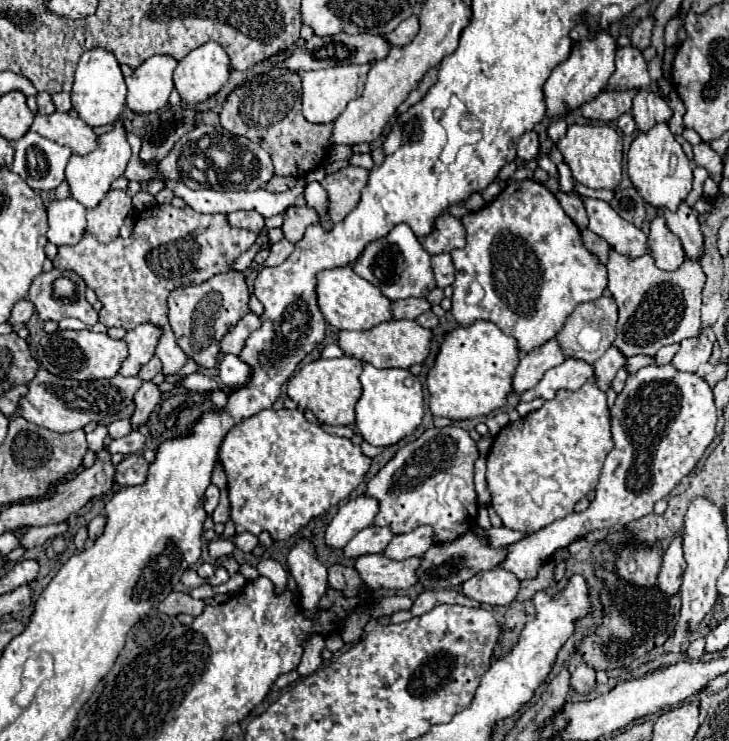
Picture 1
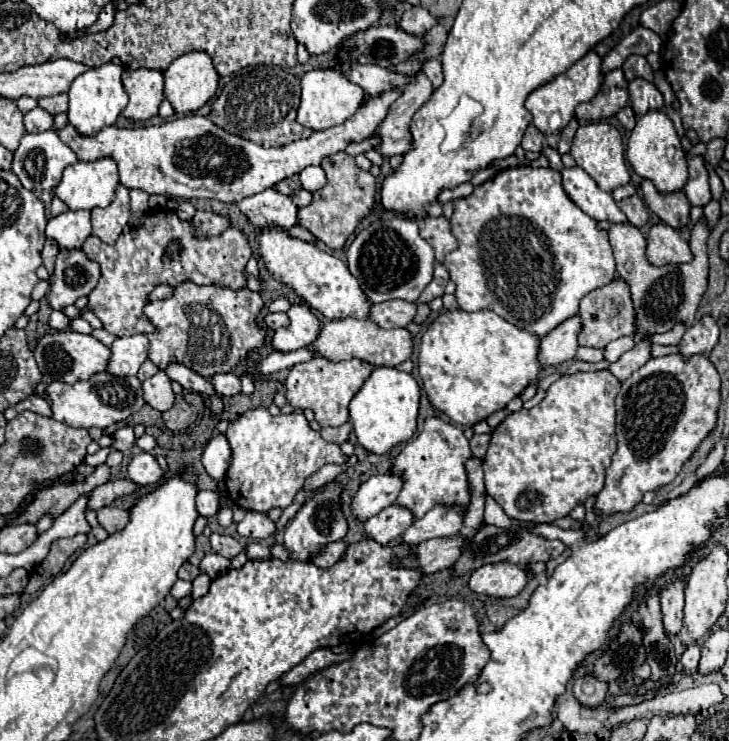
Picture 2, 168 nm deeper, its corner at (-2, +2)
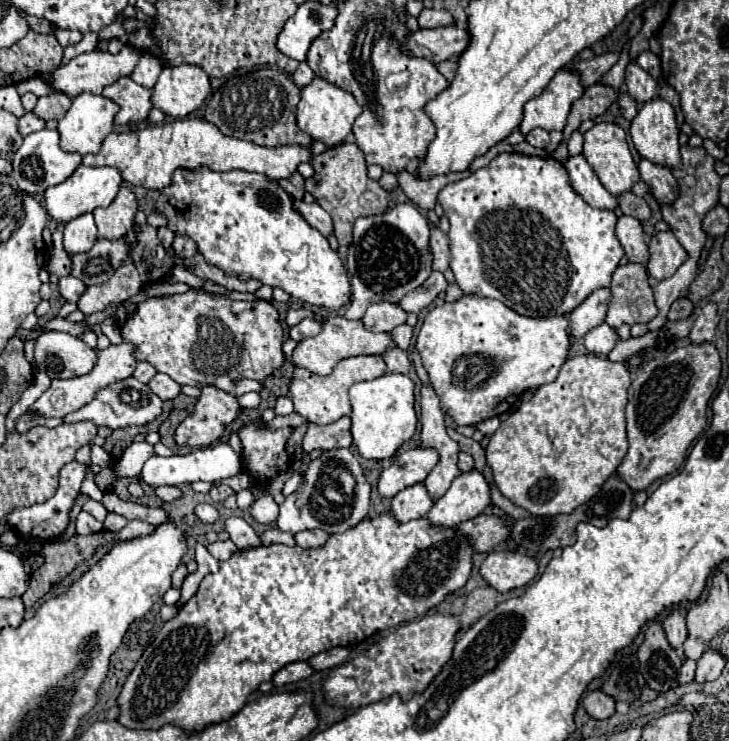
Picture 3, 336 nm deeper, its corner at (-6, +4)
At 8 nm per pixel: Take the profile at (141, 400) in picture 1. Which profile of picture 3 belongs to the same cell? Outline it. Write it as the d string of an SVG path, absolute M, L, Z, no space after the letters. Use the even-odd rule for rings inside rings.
M156 373L152 379L150 379L150 389L160 397L160 399L174 399L178 393L180 393L180 385L174 381L174 379L170 379L168 375L164 375L164 373Z

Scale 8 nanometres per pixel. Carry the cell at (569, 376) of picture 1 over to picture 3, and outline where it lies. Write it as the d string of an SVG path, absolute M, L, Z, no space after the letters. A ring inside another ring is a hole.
M606 323L590 329L590 331L584 335L584 347L586 347L590 353L602 355L602 357L606 357L606 355L614 349L616 341L618 341L616 331L610 329L610 327L606 327Z

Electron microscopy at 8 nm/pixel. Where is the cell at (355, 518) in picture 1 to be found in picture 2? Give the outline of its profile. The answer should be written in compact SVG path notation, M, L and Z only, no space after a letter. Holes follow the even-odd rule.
M392 469L388 473L378 473L370 477L366 483L360 485L352 501L352 513L358 519L370 519L378 515L384 507L396 501L402 485L404 485L402 475L394 473Z

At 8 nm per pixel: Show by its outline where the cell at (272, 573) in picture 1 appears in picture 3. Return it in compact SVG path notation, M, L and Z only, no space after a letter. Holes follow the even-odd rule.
M230 517L226 521L226 531L230 533L230 539L236 543L238 549L252 549L252 547L260 547L262 541L256 535L256 531L240 517Z

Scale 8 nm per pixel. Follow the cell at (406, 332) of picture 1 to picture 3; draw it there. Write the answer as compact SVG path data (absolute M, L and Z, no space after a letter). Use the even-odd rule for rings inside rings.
M336 315L322 325L322 331L316 337L308 337L298 343L298 347L294 349L294 365L304 367L316 375L330 375L334 365L346 357L384 355L390 347L396 347L390 333L372 333L364 327L362 321L352 321L342 315Z

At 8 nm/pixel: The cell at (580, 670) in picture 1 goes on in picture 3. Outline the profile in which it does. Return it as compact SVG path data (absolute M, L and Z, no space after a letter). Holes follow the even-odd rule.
M592 689L584 697L584 709L594 719L608 719L614 713L614 699L602 689Z

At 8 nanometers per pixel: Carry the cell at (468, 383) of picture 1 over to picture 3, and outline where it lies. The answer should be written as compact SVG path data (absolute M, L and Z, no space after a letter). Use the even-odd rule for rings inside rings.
M464 295L456 303L436 305L424 319L416 337L416 349L422 357L424 369L432 381L434 391L440 397L442 411L450 415L456 425L476 425L488 417L498 417L512 409L514 401L532 387L540 387L556 379L570 347L568 317L558 319L530 319L510 311L496 299L482 299L476 295Z

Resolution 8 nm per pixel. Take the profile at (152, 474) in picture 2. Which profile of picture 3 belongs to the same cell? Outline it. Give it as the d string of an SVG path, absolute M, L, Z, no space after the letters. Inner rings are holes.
M216 443L210 447L202 447L188 455L172 455L172 457L158 457L152 455L142 467L142 479L150 487L158 485L182 485L194 481L222 481L240 473L240 455L230 447L230 443Z

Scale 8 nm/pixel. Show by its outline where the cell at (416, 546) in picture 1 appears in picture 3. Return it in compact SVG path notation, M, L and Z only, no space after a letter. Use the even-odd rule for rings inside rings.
M474 469L462 473L450 485L450 489L432 505L426 519L438 527L458 527L466 519L474 519L490 503L490 489L486 479Z

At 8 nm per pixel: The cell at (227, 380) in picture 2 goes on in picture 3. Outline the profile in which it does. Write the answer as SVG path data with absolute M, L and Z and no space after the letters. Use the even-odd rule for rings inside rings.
M238 379L234 383L234 393L236 397L248 393L248 391L260 391L260 383L258 381L252 381L252 379Z

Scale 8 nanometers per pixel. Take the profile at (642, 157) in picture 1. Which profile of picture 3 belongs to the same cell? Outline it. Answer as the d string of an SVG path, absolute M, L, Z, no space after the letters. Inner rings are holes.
M652 99L652 101L644 103L638 109L638 115L632 119L632 125L630 125L630 137L632 137L632 143L634 143L636 151L640 153L640 157L652 161L654 165L662 165L668 169L678 169L682 165L678 133L680 131L676 125L674 109L664 99Z

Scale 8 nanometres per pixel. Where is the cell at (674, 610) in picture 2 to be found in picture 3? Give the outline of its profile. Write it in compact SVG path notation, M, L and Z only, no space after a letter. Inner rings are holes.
M672 609L668 613L668 617L664 619L664 631L666 631L670 645L676 651L680 651L682 643L686 641L686 619L684 619L684 613L680 609Z

